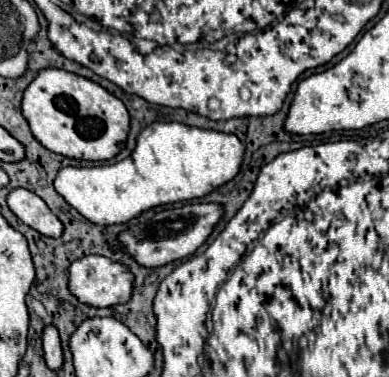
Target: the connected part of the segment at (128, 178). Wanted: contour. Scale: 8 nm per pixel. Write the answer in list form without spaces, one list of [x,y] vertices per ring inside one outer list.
[[[175,121],[151,123],[139,133],[137,147],[129,159],[123,159],[113,165],[99,165],[99,167],[63,167],[57,173],[55,189],[71,207],[75,207],[91,223],[121,225],[141,215],[147,209],[209,195],[213,189],[225,185],[239,173],[243,153],[245,153],[245,147],[233,133],[199,129],[199,127],[191,127]]]

